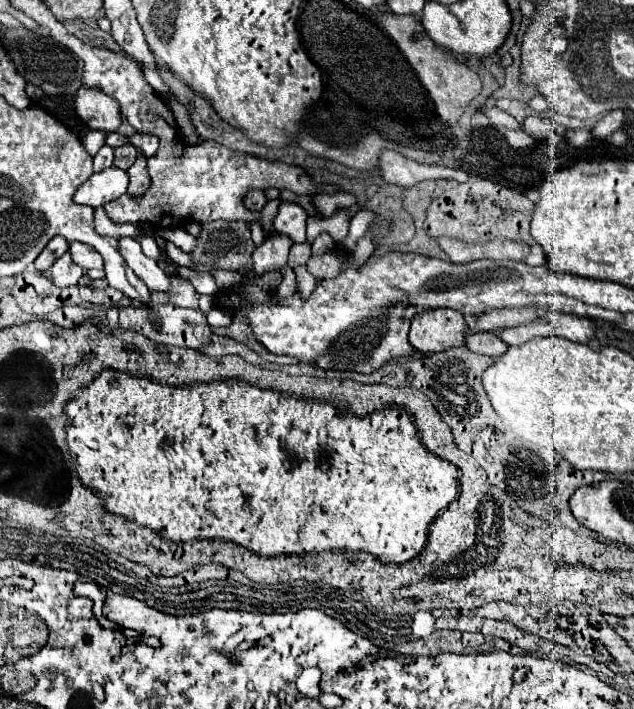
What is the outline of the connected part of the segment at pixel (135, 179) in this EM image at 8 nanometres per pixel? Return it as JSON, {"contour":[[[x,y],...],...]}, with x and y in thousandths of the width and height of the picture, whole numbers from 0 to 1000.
{"contour":[[[216,212],[216,223],[200,243],[203,243],[203,274],[222,276],[235,265],[238,257],[232,245],[232,223],[222,217],[222,212]]]}

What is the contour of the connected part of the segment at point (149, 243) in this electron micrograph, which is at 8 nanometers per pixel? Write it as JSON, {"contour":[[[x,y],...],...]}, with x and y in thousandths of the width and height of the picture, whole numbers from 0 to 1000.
{"contour":[[[226,333],[216,336],[219,343],[222,344],[222,350],[226,350],[226,355],[238,364],[238,367],[244,367],[244,370],[251,370],[257,361],[254,361],[254,350],[251,350],[243,336],[235,333]]]}

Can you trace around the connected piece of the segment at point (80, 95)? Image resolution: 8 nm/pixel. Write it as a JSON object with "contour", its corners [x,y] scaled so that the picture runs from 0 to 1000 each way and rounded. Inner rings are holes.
{"contour":[[[128,121],[121,127],[118,158],[144,183],[185,183],[191,175],[191,155],[185,152],[185,141],[166,135],[166,130],[153,124]]]}

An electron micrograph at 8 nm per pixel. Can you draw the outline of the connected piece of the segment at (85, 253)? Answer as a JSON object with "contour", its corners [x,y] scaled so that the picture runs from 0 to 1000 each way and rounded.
{"contour":[[[112,341],[109,358],[115,361],[115,367],[131,378],[131,381],[144,381],[144,378],[166,378],[166,370],[159,367],[159,358],[140,347],[140,344],[128,344],[128,341]]]}

